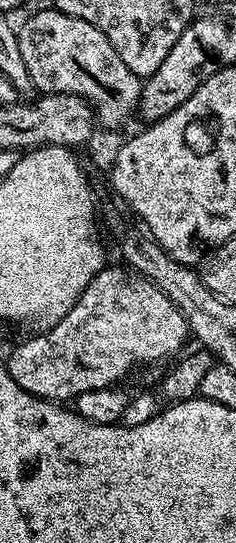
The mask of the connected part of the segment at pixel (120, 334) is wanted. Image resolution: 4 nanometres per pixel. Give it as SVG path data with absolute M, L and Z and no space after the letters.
M111 266L108 270L107 267L100 269L85 288L85 292L81 292L71 311L56 326L34 335L33 339L43 342L43 346L39 346L39 366L33 364L37 374L31 374L33 380L23 389L25 393L34 394L44 400L73 400L78 394L90 390L114 387L134 366L159 362L162 358L174 359L180 353L178 350L189 339L188 322L182 312L160 287L134 270L119 266Z

